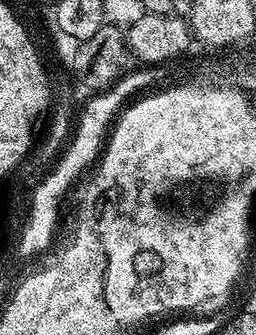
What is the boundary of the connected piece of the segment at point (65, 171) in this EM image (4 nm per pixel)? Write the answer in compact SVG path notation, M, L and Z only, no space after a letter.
M153 67L142 68L143 71L134 70L129 74L121 77L115 85L110 86L106 91L94 94L80 110L77 117L77 124L71 139L71 142L62 152L62 159L57 167L41 182L31 193L31 200L34 201L34 212L30 218L29 229L22 232L21 249L19 254L22 258L31 257L39 251L45 250L52 237L55 225L57 223L57 215L59 213L59 205L79 175L88 167L88 169L96 162L103 149L105 138L108 136L110 125L114 122L116 115L120 109L137 94L144 92L159 77L159 71Z

